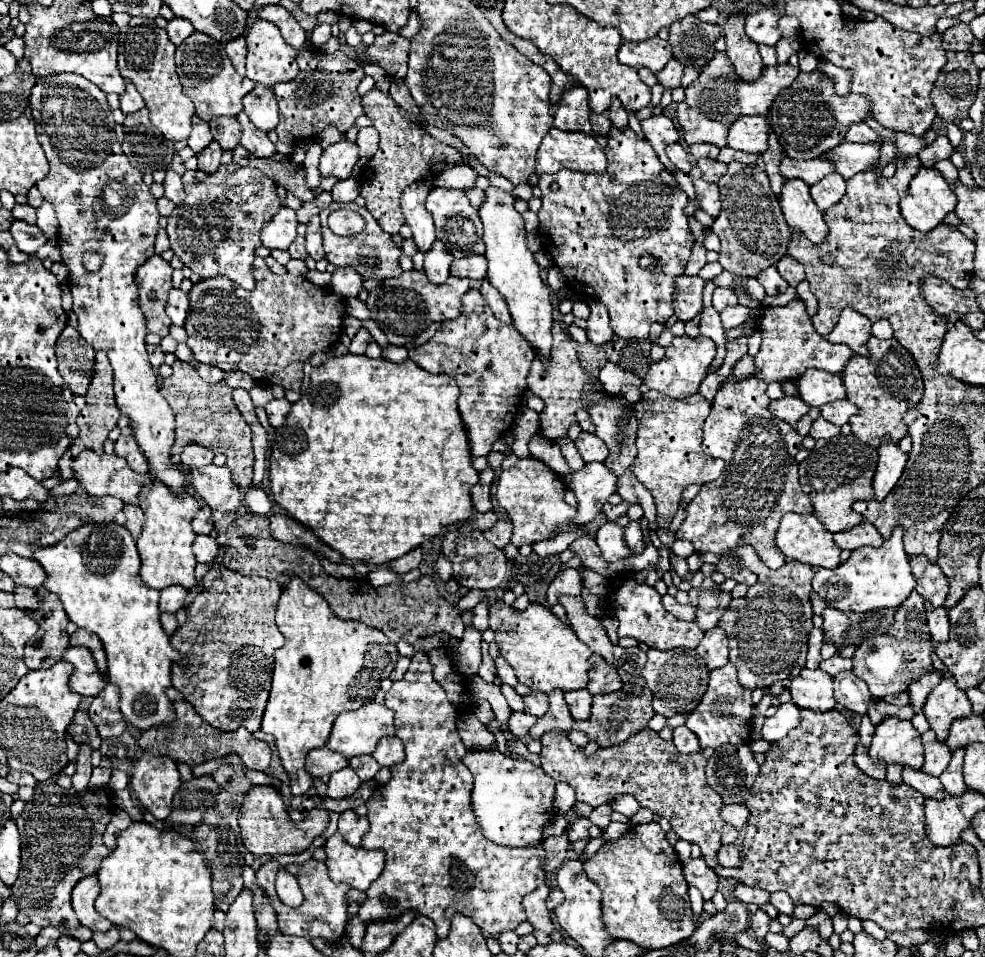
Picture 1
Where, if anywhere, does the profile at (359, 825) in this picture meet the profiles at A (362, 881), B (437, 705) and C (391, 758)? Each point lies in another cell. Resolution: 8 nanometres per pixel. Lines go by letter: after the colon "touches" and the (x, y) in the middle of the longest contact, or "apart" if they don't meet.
A: touches (346, 840)
B: touches (367, 831)
C: apart

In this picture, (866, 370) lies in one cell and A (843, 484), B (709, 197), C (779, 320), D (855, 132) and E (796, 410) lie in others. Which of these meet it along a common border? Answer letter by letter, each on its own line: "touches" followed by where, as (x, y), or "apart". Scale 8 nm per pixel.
A: touches (863, 441)
B: apart
C: touches (846, 363)
D: apart
E: apart

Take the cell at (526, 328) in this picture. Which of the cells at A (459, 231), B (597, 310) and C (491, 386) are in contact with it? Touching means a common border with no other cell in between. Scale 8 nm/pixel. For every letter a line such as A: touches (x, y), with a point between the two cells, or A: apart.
A: touches (482, 231)
B: apart
C: touches (525, 339)

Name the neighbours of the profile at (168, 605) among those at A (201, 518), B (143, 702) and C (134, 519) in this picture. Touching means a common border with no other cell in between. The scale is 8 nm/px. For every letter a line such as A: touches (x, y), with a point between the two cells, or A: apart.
A: apart
B: touches (158, 602)
C: apart

